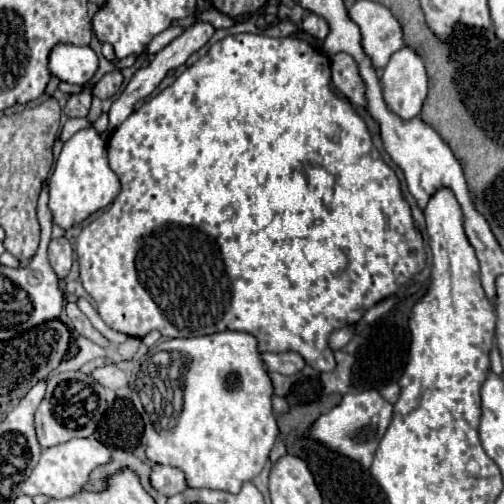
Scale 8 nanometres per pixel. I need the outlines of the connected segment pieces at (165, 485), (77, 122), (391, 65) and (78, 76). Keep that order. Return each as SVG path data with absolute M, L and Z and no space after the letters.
M156 464L152 468L150 484L156 492L160 492L164 496L174 496L174 494L184 492L188 488L182 470L174 468L174 466L162 466L162 464Z
M68 118L66 124L62 126L62 132L60 132L60 140L66 142L72 134L76 134L78 130L82 130L84 126L88 126L88 120L86 118Z
M404 46L392 54L382 74L382 98L390 112L402 120L412 120L420 114L428 94L428 76L420 56Z
M56 44L48 56L48 70L62 82L82 86L98 70L98 56L90 46Z

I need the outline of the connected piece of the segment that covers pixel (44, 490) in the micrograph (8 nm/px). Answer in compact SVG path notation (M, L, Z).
M72 438L66 444L42 450L40 462L32 470L30 478L24 482L22 492L26 496L44 494L48 498L70 498L88 484L88 476L92 470L108 462L110 462L110 450L102 442L98 442L96 438Z

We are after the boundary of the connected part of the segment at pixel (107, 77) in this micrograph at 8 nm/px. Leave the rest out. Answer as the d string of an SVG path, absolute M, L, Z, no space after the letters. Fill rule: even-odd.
M118 70L104 74L92 88L92 96L96 98L110 98L114 96L122 86L122 74Z

